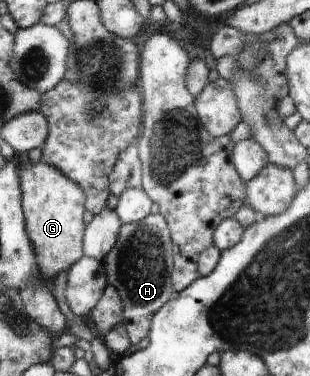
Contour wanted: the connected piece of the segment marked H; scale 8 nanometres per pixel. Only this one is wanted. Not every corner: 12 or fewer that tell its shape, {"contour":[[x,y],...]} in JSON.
{"contour":[[166,221],[122,224],[102,261],[131,343],[172,290]]}

